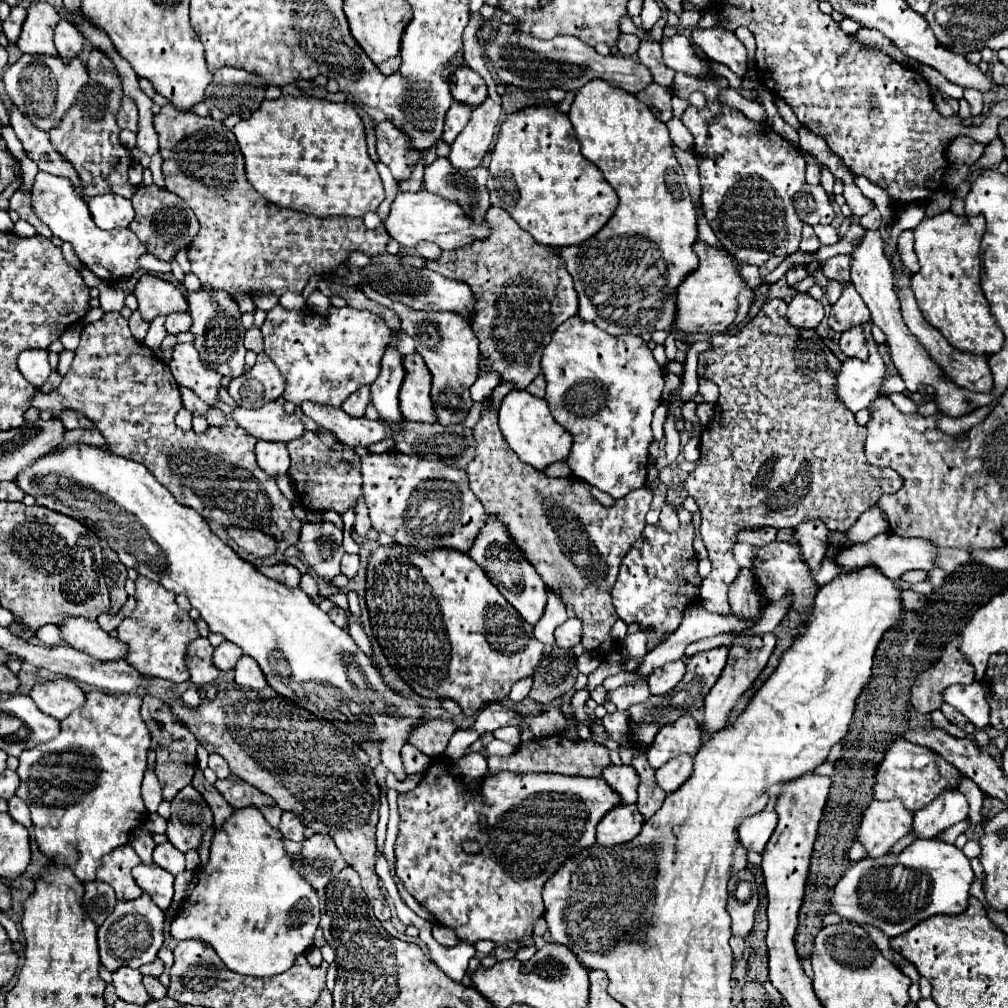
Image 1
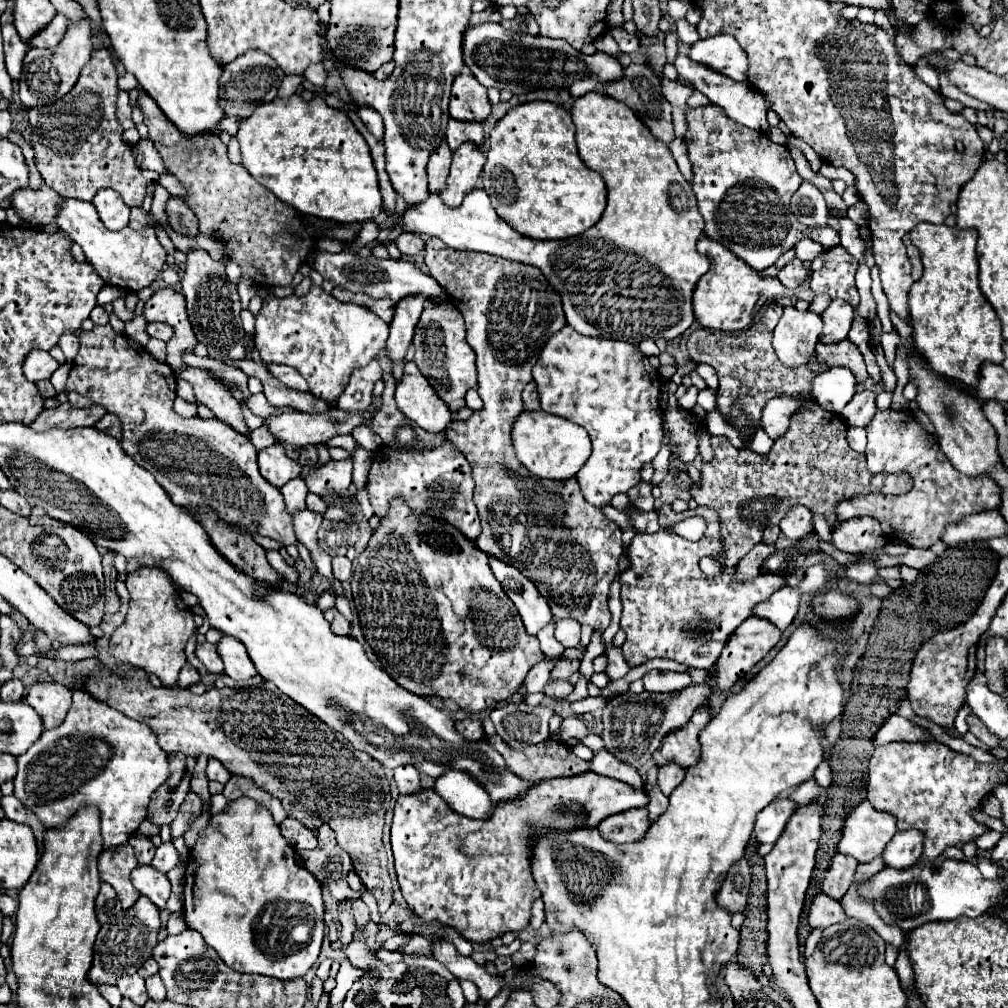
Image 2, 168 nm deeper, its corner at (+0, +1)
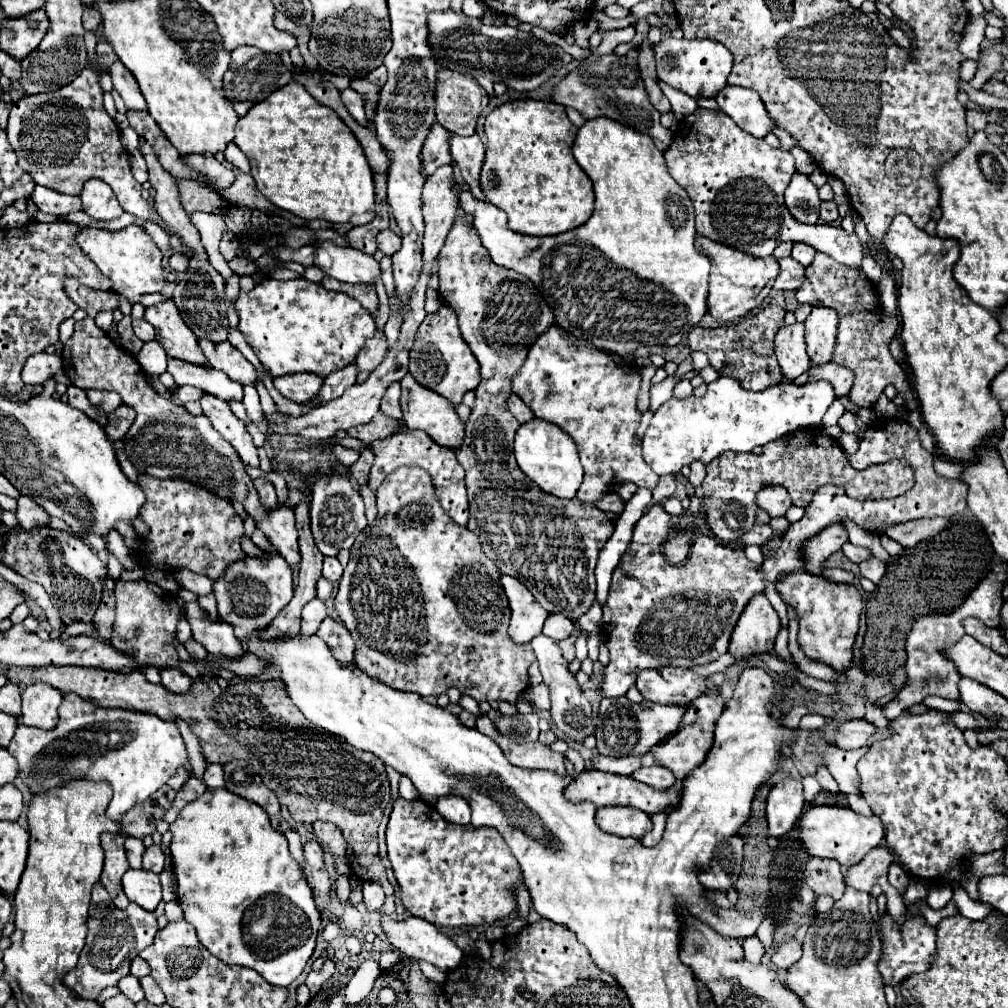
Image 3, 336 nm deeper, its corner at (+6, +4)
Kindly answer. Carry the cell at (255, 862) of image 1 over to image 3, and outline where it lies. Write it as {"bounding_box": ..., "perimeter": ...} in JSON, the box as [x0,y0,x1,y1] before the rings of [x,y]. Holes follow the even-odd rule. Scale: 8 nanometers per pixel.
{"bounding_box":[170,789,320,987],"perimeter":[[[206,789],[206,793],[202,797],[198,797],[192,805],[186,805],[186,809],[182,809],[182,813],[178,815],[178,819],[170,825],[170,831],[174,833],[172,837],[172,857],[174,857],[174,875],[176,875],[176,895],[178,895],[178,903],[184,911],[184,919],[194,925],[196,933],[198,933],[198,939],[202,941],[202,945],[214,955],[218,957],[220,961],[224,963],[234,963],[234,965],[242,965],[242,967],[250,967],[254,971],[258,971],[268,983],[272,985],[280,985],[280,987],[288,987],[292,981],[296,981],[296,977],[304,971],[308,959],[312,957],[312,951],[314,951],[314,945],[316,945],[316,935],[318,935],[318,929],[320,929],[320,911],[316,909],[314,905],[314,897],[312,897],[312,889],[308,887],[308,881],[302,873],[302,869],[298,867],[298,863],[290,857],[288,853],[288,841],[282,833],[274,831],[270,827],[270,819],[268,815],[264,813],[264,809],[248,799],[242,799],[242,797],[236,797],[234,793],[226,791],[226,789]],[[278,915],[284,915],[290,923],[290,929],[288,931],[280,931],[278,933],[278,939],[268,939],[270,935],[270,929],[272,925],[276,923],[276,917]]]}

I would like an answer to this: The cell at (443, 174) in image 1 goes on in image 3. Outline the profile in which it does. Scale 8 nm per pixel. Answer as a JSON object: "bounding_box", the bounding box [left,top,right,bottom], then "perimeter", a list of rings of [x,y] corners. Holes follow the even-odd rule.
{"bounding_box":[422,123,452,175],"perimeter":[[[436,123],[432,125],[432,133],[428,135],[428,141],[422,149],[422,169],[424,175],[432,175],[440,165],[452,161],[450,149],[448,149],[448,131]]]}

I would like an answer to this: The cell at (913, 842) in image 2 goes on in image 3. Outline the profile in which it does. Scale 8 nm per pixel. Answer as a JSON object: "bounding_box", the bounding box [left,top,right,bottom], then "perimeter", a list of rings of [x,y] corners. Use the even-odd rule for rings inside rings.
{"bounding_box":[846,845,894,891],"perimeter":[[[880,845],[872,849],[872,853],[868,853],[868,857],[860,861],[860,865],[854,865],[848,871],[846,883],[858,891],[870,891],[874,885],[878,885],[880,879],[886,879],[892,861],[894,861],[894,853],[890,853],[888,847]]]}

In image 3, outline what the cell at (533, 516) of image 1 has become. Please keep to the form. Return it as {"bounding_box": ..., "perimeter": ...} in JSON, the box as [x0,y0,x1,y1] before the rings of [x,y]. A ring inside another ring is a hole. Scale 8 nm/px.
{"bounding_box":[436,217,614,621],"perimeter":[[[456,217],[454,227],[450,229],[436,261],[440,279],[438,293],[444,303],[456,311],[462,337],[482,369],[482,381],[476,387],[476,403],[472,407],[470,419],[464,423],[464,443],[460,445],[460,449],[456,449],[456,457],[466,471],[466,489],[470,501],[468,529],[480,537],[484,555],[496,563],[500,573],[516,575],[548,613],[562,613],[568,619],[576,621],[594,603],[594,569],[602,547],[614,531],[614,521],[608,519],[600,509],[592,509],[590,505],[584,505],[576,499],[560,499],[544,493],[536,483],[532,483],[532,479],[524,477],[512,453],[514,433],[520,423],[514,419],[506,405],[512,393],[512,377],[524,363],[532,341],[536,341],[536,337],[540,337],[540,333],[544,333],[554,323],[554,313],[528,277],[514,269],[500,267],[492,261],[490,253],[484,249],[476,233],[472,233],[472,225],[468,225],[464,217]]]}

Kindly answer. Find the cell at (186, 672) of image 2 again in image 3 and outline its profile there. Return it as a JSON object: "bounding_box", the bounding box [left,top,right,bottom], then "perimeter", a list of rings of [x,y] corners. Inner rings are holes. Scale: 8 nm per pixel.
{"bounding_box":[160,669,194,693],"perimeter":[[[162,669],[160,675],[162,675],[162,685],[172,693],[186,693],[194,683],[194,679],[180,669]]]}

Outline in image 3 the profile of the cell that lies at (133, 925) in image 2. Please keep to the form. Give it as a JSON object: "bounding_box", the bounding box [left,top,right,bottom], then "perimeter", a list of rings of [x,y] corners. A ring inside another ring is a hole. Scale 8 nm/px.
{"bounding_box":[64,903,158,999],"perimeter":[[[130,903],[126,909],[116,909],[104,919],[90,919],[88,927],[90,929],[86,935],[86,945],[80,953],[80,961],[76,969],[66,973],[64,983],[80,997],[96,999],[104,987],[116,985],[122,977],[130,973],[130,961],[136,955],[140,955],[140,951],[144,951],[148,945],[152,945],[158,925],[152,911],[146,911],[140,905]]]}

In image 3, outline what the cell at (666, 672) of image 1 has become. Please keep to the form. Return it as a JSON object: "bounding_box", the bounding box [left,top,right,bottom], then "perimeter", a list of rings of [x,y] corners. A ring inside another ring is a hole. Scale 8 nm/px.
{"bounding_box":[636,667,706,705],"perimeter":[[[664,667],[644,669],[636,679],[636,687],[644,699],[654,703],[690,705],[692,699],[706,691],[706,679],[696,677],[690,669]]]}

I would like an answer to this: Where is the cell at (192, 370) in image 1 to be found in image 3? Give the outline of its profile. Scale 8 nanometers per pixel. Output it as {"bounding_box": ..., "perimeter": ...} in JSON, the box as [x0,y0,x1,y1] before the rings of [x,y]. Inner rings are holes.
{"bounding_box":[198,395,258,467],"perimeter":[[[202,395],[198,403],[204,409],[204,415],[210,419],[214,429],[238,451],[242,461],[250,467],[258,467],[258,453],[252,443],[252,435],[246,431],[246,425],[232,413],[226,401],[220,401],[212,395]]]}

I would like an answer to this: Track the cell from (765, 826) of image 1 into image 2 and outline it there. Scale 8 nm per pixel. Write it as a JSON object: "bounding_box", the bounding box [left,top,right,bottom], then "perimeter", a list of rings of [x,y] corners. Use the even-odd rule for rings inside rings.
{"bounding_box":[754,798,798,844],"perimeter":[[[776,798],[772,804],[768,804],[756,818],[754,834],[756,834],[758,842],[774,844],[778,840],[778,836],[782,836],[788,820],[796,808],[798,808],[798,804],[790,798]]]}

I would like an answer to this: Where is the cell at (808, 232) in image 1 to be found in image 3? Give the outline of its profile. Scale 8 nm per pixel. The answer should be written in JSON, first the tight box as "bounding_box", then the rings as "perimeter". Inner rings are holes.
{"bounding_box":[792,243,816,265],"perimeter":[[[794,243],[794,247],[792,247],[792,257],[796,261],[800,261],[802,265],[810,265],[812,259],[814,259],[814,253],[816,251],[810,245],[804,245],[804,243]]]}

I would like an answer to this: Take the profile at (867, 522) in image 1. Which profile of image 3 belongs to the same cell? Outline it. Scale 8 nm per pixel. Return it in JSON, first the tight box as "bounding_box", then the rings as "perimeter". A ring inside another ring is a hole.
{"bounding_box":[804,523,848,575],"perimeter":[[[842,523],[830,525],[828,529],[818,533],[816,537],[812,537],[812,541],[808,541],[808,545],[804,545],[804,557],[808,557],[808,565],[804,569],[820,575],[822,561],[828,559],[832,553],[840,551],[846,541],[848,541],[848,531]]]}

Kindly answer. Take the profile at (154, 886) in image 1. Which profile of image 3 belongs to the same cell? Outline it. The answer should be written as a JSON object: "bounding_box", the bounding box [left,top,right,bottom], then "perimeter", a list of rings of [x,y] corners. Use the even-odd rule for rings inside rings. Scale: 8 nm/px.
{"bounding_box":[122,869,162,911],"perimeter":[[[128,869],[122,877],[122,887],[126,897],[144,907],[146,911],[154,911],[156,905],[162,901],[160,879],[152,871]]]}

